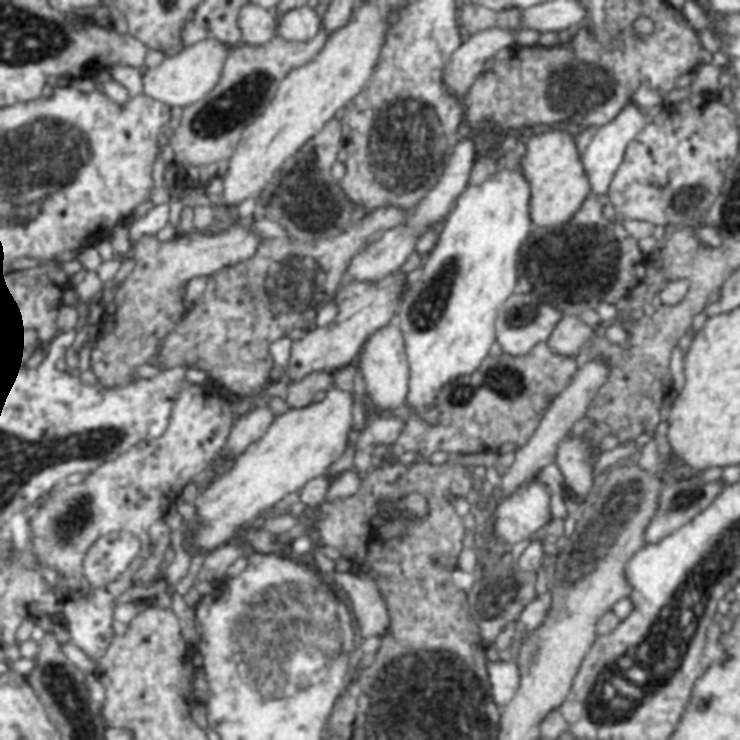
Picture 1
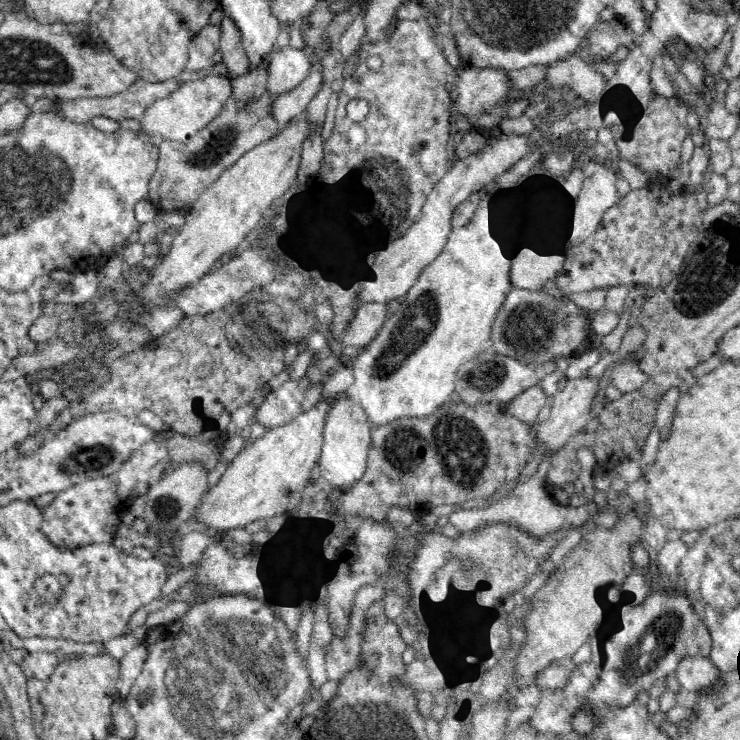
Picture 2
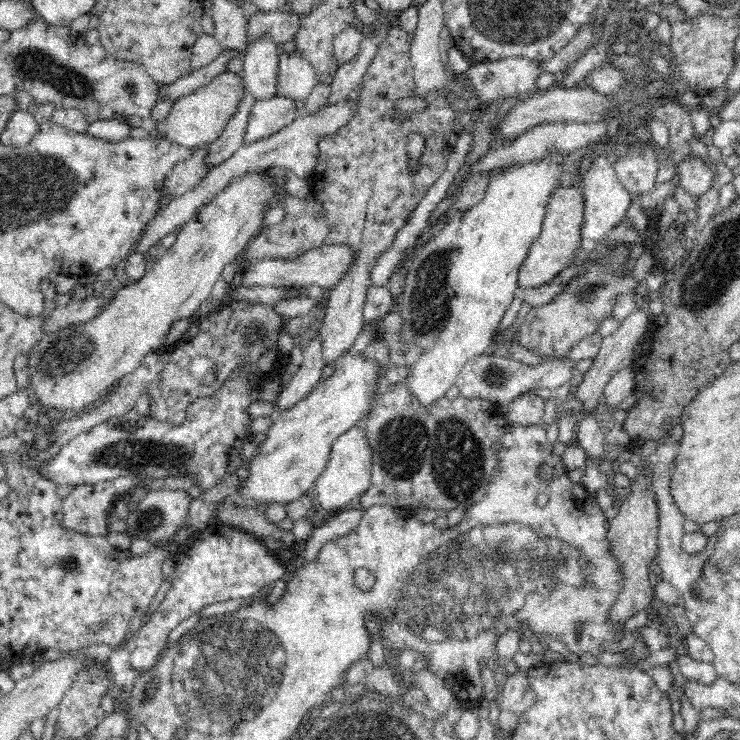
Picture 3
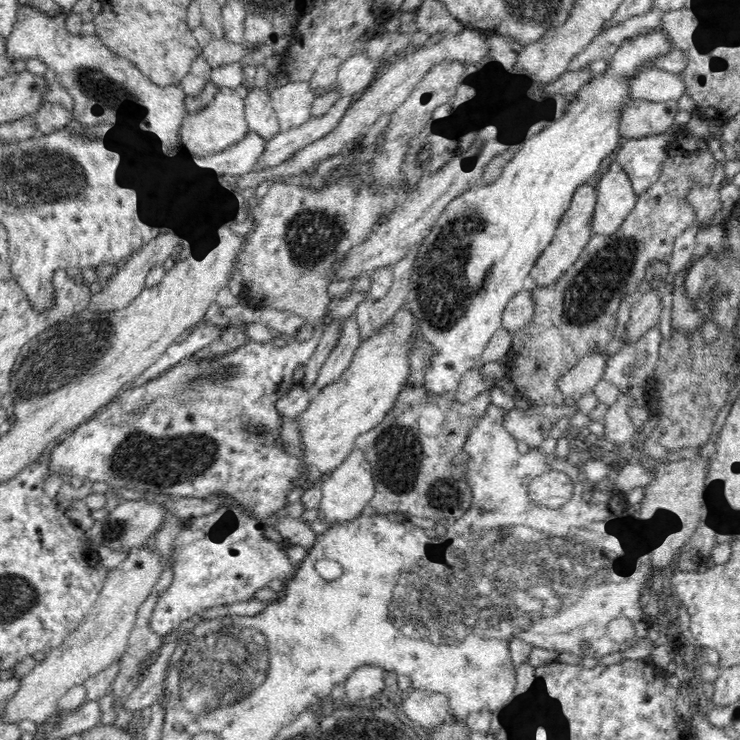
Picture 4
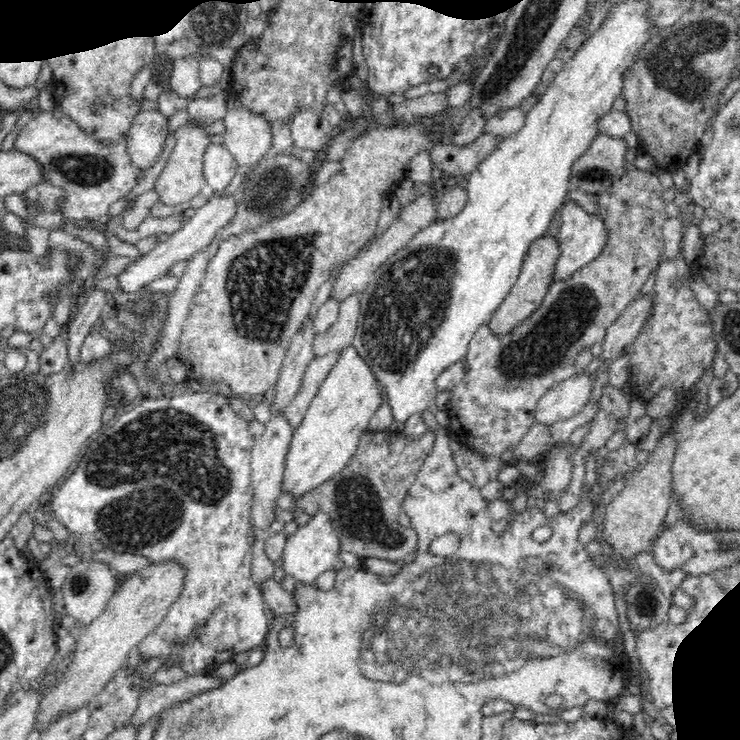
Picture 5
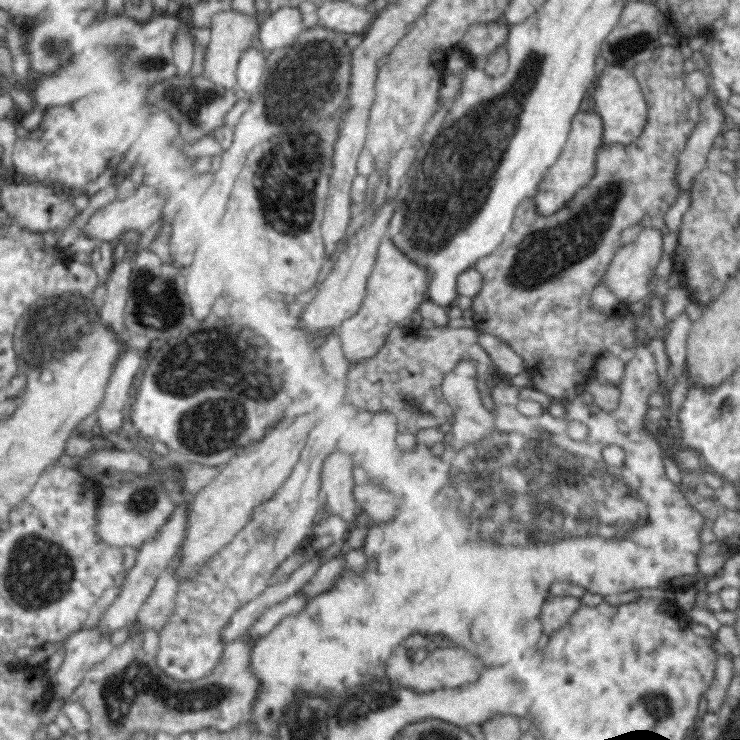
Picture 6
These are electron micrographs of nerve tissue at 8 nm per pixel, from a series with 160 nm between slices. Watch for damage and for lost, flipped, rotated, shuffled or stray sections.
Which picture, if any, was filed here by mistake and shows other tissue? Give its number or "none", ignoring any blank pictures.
none

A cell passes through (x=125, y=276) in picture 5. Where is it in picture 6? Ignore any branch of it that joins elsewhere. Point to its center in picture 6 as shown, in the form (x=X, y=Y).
(x=139, y=212)

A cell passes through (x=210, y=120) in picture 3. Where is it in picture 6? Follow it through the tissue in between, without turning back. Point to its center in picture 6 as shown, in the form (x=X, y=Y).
(x=230, y=33)

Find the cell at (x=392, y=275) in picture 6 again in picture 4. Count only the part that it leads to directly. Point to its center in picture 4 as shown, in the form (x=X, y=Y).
(x=382, y=366)

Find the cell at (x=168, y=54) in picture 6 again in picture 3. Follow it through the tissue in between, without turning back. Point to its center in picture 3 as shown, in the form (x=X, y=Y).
(x=56, y=68)

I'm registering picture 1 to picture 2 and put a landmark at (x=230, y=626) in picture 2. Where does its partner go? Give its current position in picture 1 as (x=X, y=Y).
(x=292, y=585)

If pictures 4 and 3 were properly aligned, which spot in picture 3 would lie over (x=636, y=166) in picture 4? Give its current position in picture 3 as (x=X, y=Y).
(x=633, y=163)

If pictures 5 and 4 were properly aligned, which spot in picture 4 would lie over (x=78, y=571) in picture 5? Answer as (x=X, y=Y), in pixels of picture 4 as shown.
(x=104, y=518)

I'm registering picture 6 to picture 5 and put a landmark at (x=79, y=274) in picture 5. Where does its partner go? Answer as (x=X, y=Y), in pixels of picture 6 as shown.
(x=132, y=181)

